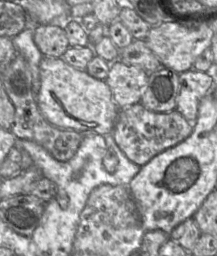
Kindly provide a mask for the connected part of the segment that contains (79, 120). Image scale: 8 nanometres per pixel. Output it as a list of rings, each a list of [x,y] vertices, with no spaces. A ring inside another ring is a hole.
[[[43,56],[39,64],[40,90],[37,105],[41,114],[53,126],[77,132],[111,133],[120,108],[114,102],[105,80],[90,76],[66,63],[62,57]]]

